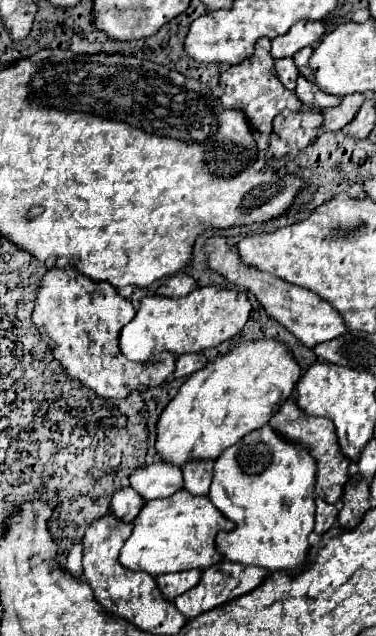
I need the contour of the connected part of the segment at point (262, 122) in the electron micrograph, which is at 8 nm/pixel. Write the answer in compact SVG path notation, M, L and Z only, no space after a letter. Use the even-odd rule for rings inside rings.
M260 38L256 42L256 48L254 48L254 54L246 60L242 60L240 64L234 64L230 66L226 72L220 74L220 86L224 90L222 94L222 104L224 108L238 108L238 110L244 110L254 128L256 134L260 136L270 136L272 134L272 120L274 116L278 116L284 108L288 110L300 110L302 102L296 94L288 92L288 90L294 90L296 88L296 78L298 78L298 68L294 66L294 60L292 58L278 58L278 60L272 60L270 56L270 40L268 38ZM274 68L276 68L276 74L278 78L274 76Z

